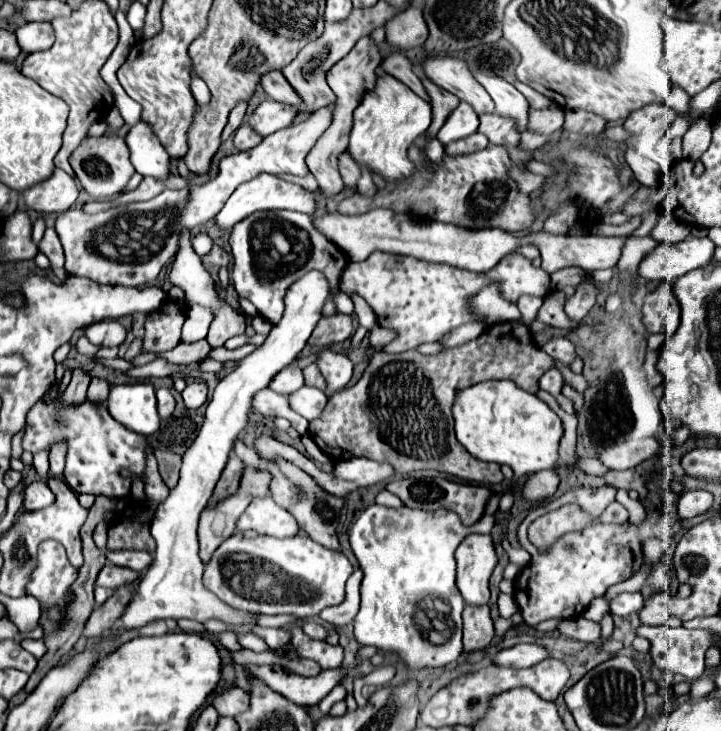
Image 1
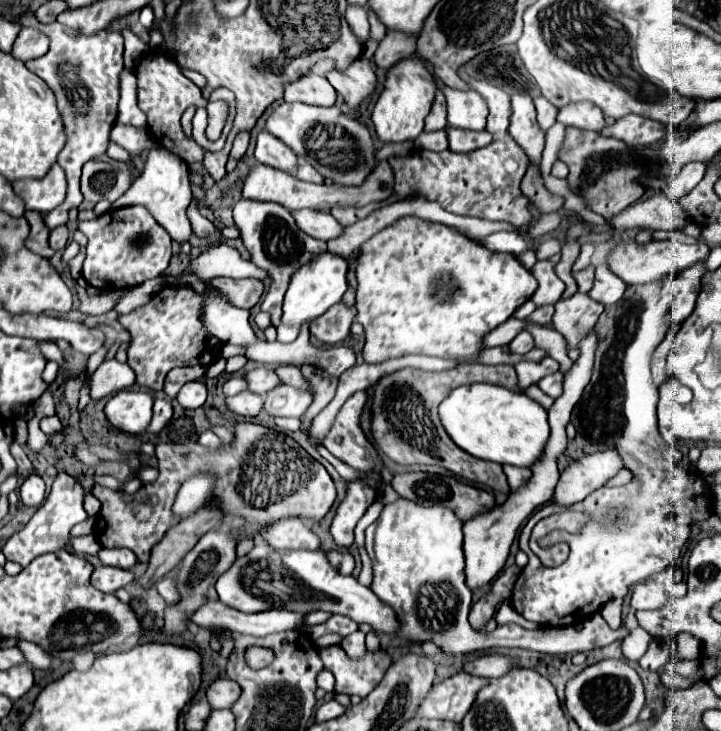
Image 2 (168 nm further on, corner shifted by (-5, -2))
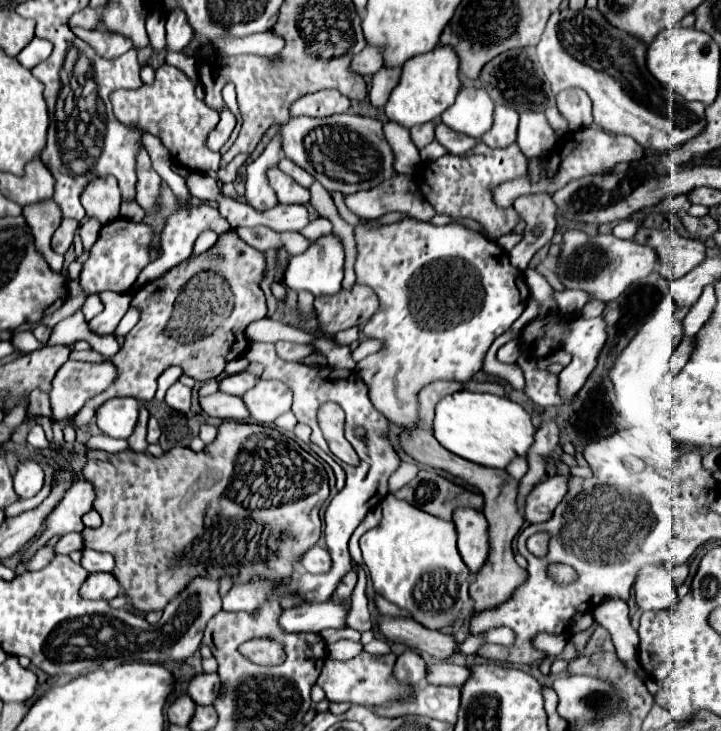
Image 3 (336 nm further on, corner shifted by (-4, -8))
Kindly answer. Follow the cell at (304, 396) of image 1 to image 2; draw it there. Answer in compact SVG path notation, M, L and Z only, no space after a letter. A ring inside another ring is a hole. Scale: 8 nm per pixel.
M282 384L266 394L264 410L272 416L300 418L306 414L306 410L310 408L312 402L314 402L314 396L310 392Z

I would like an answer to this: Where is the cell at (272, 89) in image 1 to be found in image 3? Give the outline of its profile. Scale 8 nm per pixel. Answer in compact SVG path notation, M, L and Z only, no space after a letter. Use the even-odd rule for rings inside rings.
M319 90L313 94L307 94L299 98L291 106L291 116L333 116L333 114L343 114L349 108L349 98L343 96L337 90Z

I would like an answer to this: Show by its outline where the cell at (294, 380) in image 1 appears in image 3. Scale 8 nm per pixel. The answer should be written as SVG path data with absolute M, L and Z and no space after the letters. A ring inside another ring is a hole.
M239 372L233 376L225 376L219 380L219 390L225 394L233 394L233 396L243 396L249 388L253 388L257 382L257 376L253 376L251 372Z

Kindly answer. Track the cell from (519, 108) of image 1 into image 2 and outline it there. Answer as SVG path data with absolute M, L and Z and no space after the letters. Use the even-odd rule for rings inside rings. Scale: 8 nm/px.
M512 94L510 104L512 104L512 116L508 134L528 154L528 158L538 164L540 154L544 150L544 132L538 128L532 98L528 94Z

